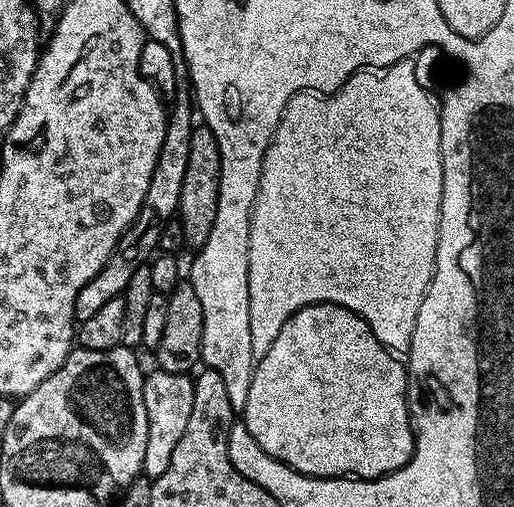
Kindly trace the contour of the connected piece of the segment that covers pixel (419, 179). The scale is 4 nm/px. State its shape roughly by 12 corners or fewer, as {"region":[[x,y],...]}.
{"region":[[415,60],[295,93],[248,244],[250,351],[307,305],[407,354],[440,124]]}

